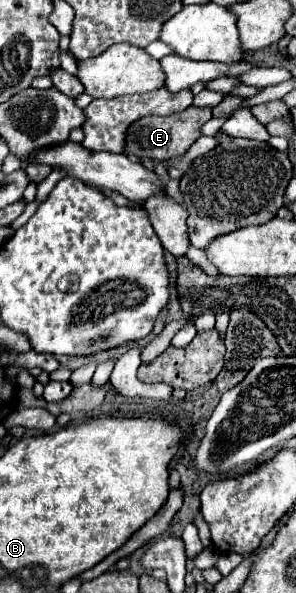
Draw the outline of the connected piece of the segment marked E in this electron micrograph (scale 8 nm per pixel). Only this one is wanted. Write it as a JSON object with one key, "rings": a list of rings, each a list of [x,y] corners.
{"rings":[[[189,107],[181,113],[169,115],[169,117],[141,117],[139,121],[131,123],[125,137],[125,153],[141,153],[141,157],[149,157],[155,161],[171,159],[177,155],[183,155],[189,145],[201,135],[199,129],[203,123],[211,119],[211,107]]]}

